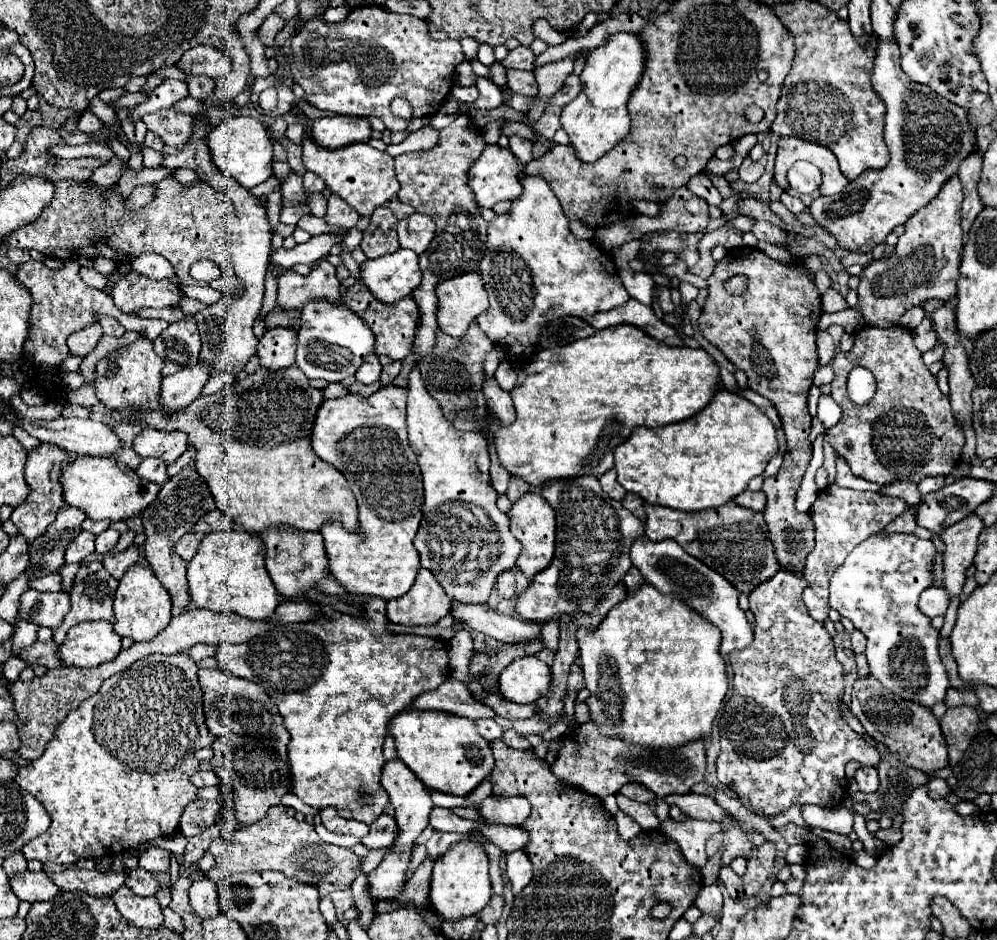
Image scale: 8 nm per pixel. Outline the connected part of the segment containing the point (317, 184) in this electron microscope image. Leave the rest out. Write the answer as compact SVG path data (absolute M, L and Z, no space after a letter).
M307 171L307 173L303 175L303 185L305 185L305 193L307 193L307 195L311 195L311 193L321 193L321 191L325 189L325 183L323 183L319 177L315 177L311 171Z

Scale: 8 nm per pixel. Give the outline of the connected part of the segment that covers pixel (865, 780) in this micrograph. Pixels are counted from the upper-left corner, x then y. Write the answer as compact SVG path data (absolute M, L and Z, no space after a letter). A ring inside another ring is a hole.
M859 767L853 777L863 793L873 793L879 787L879 777L873 767Z

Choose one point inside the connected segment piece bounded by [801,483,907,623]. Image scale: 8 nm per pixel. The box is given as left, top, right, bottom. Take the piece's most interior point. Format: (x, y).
(843, 517)

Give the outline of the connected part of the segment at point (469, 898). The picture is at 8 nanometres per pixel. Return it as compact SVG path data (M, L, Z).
M471 831L465 835L463 841L453 843L435 861L429 901L433 905L433 911L437 911L443 919L457 921L461 917L477 915L489 903L491 895L493 891L491 891L491 879L489 879L489 857L487 857L485 845Z

